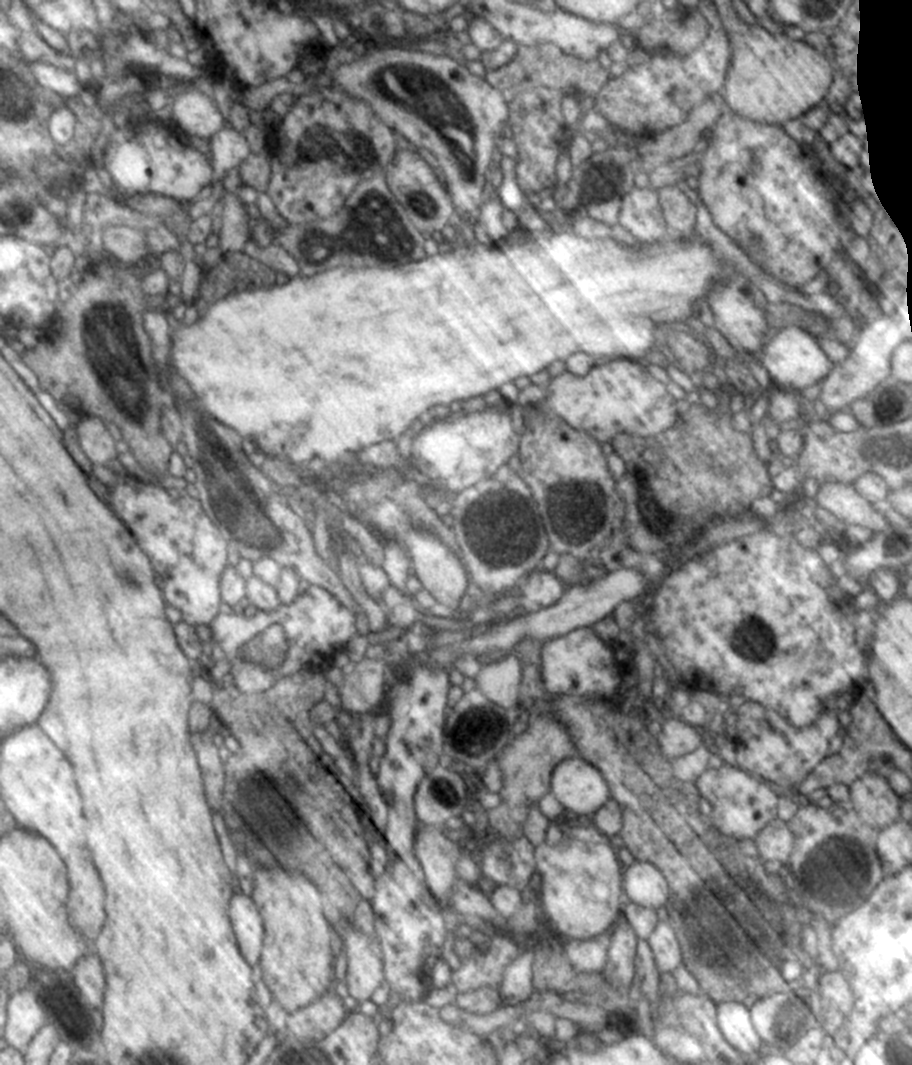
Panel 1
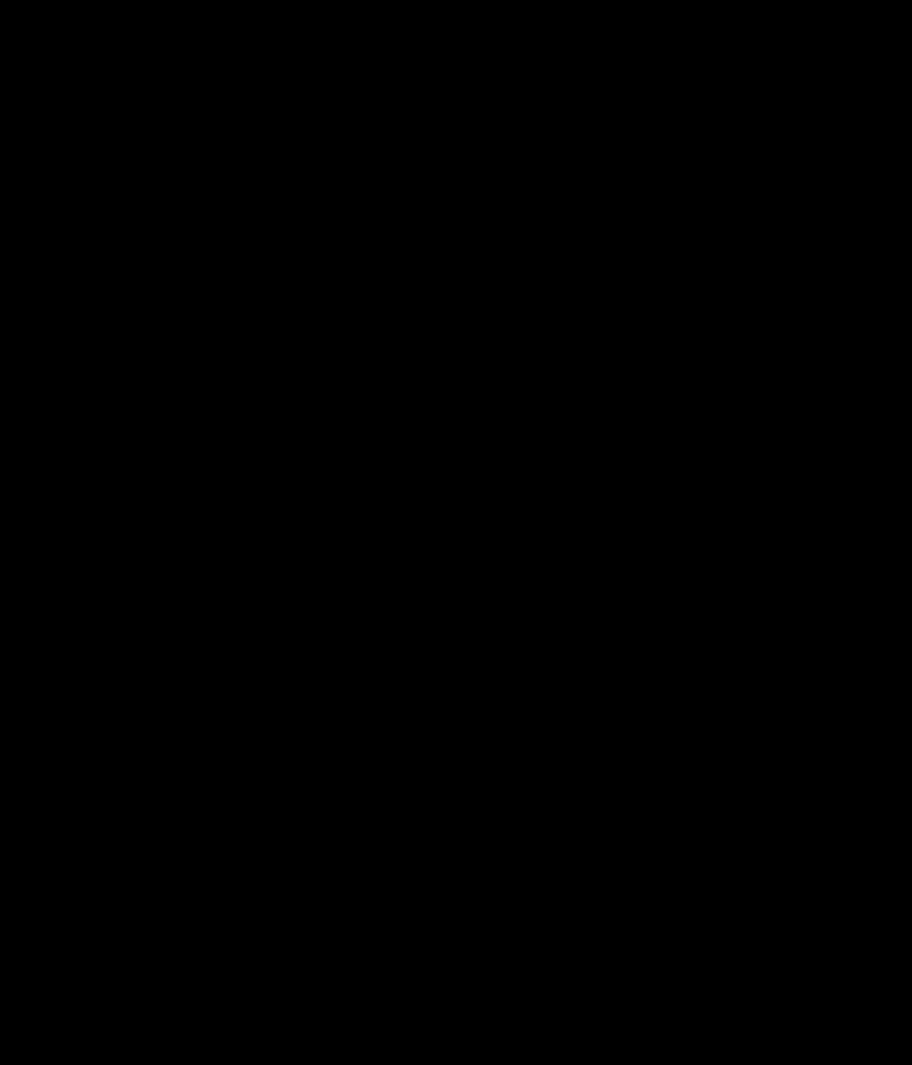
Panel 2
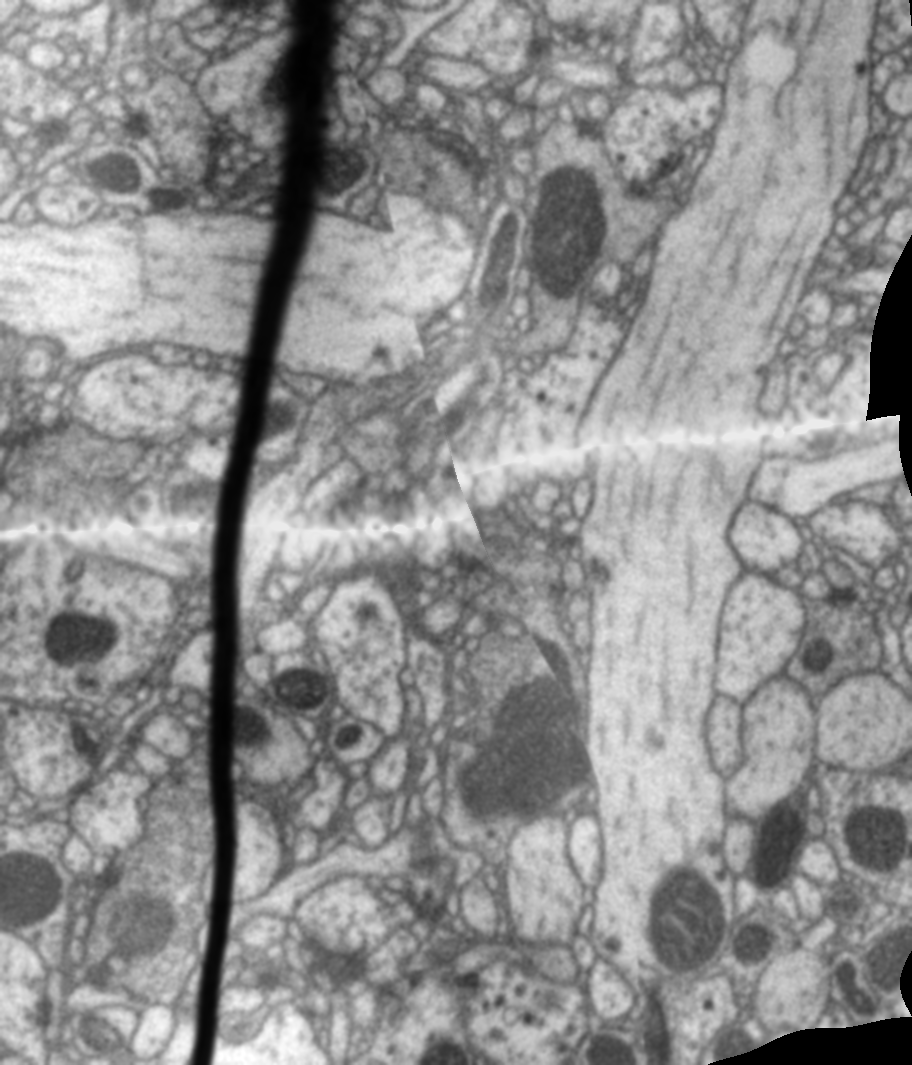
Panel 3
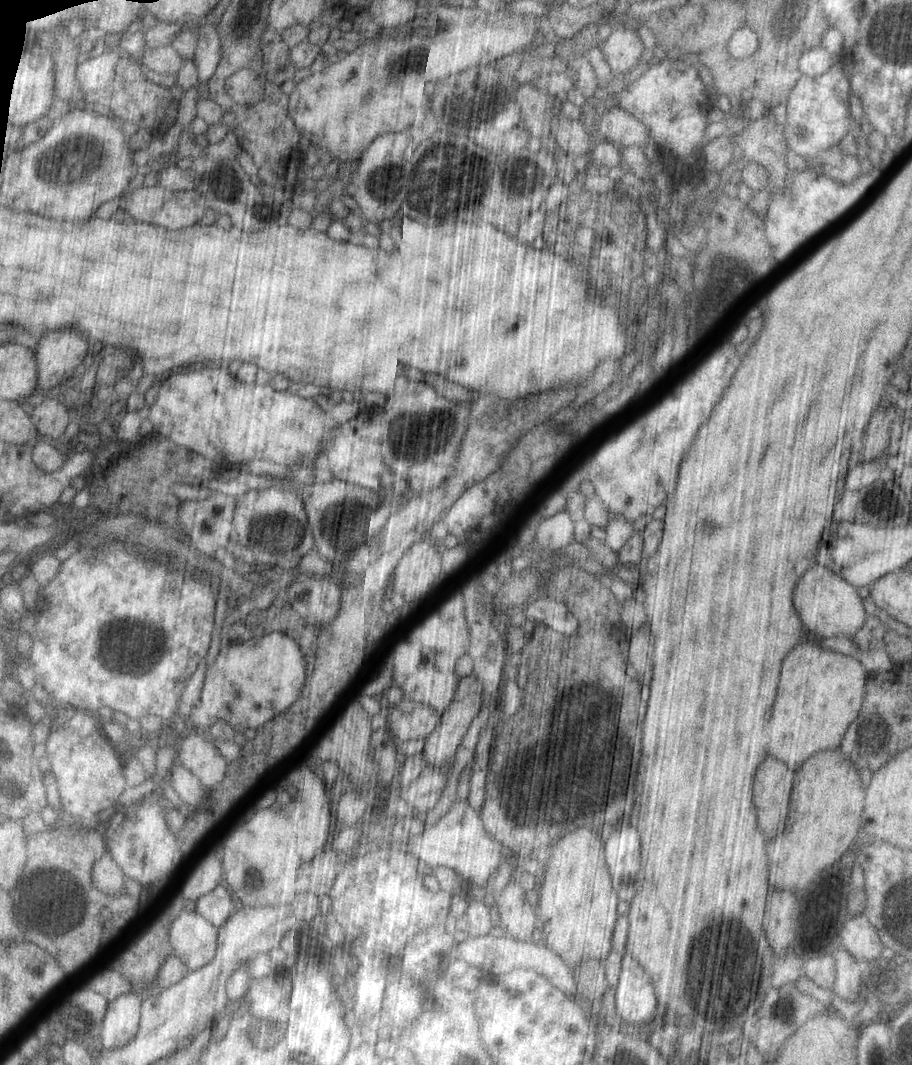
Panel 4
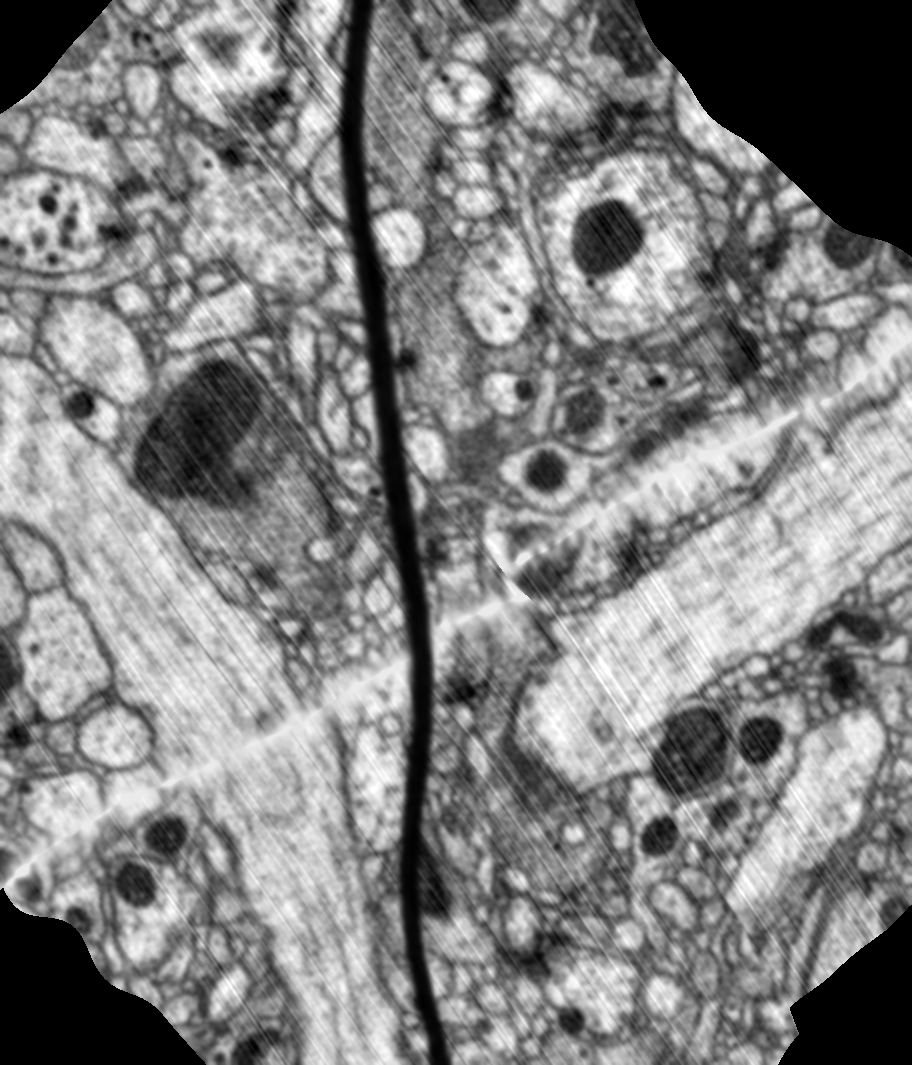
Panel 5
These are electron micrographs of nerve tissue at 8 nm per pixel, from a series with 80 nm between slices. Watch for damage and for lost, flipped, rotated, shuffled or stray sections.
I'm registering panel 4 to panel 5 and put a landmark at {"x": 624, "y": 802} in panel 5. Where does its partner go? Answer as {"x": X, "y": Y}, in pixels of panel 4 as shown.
{"x": 528, "y": 227}

